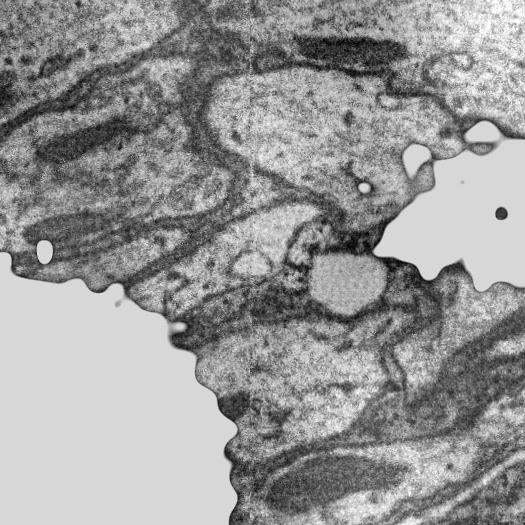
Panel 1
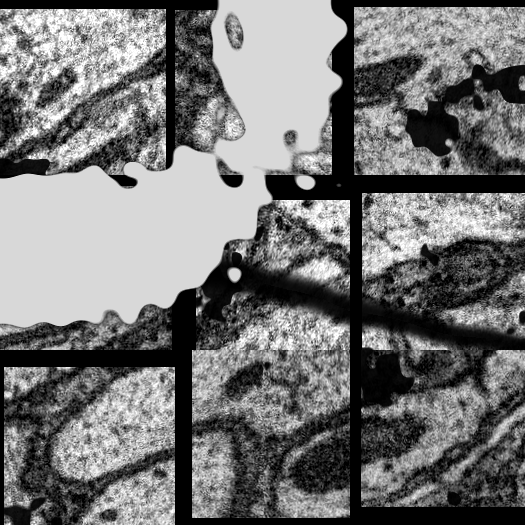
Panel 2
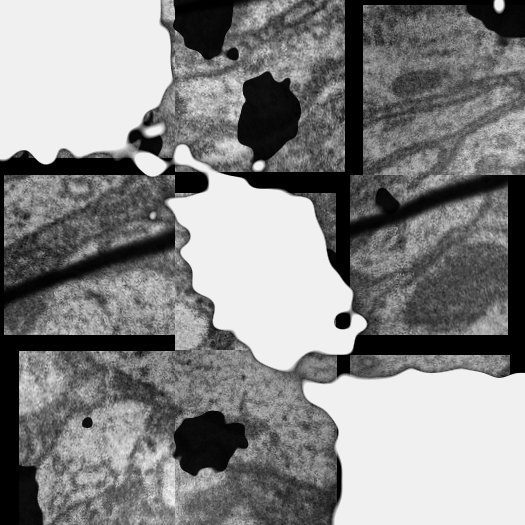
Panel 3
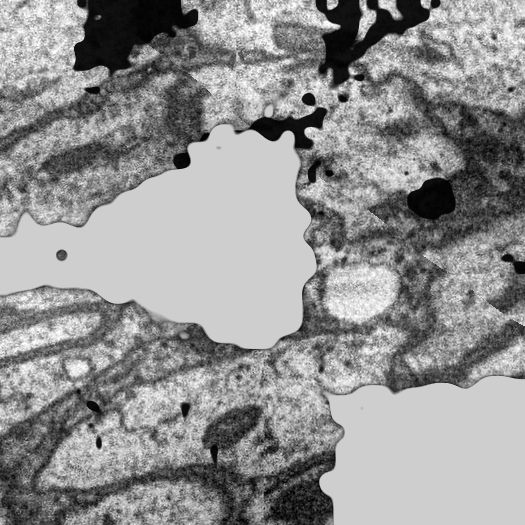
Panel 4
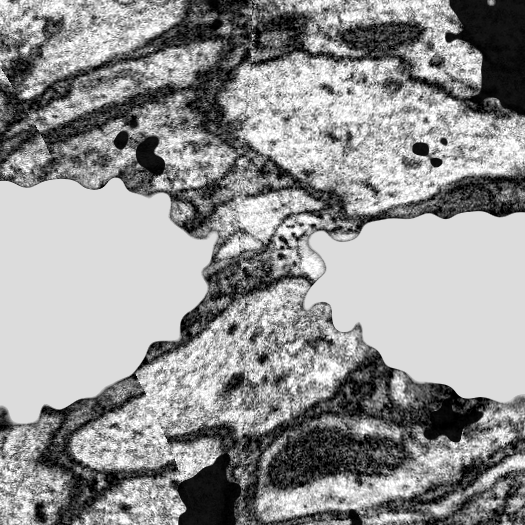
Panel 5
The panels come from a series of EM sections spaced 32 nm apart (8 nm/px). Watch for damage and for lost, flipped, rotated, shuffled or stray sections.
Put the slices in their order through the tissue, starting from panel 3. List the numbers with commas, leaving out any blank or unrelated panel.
3, 4, 1, 2, 5

